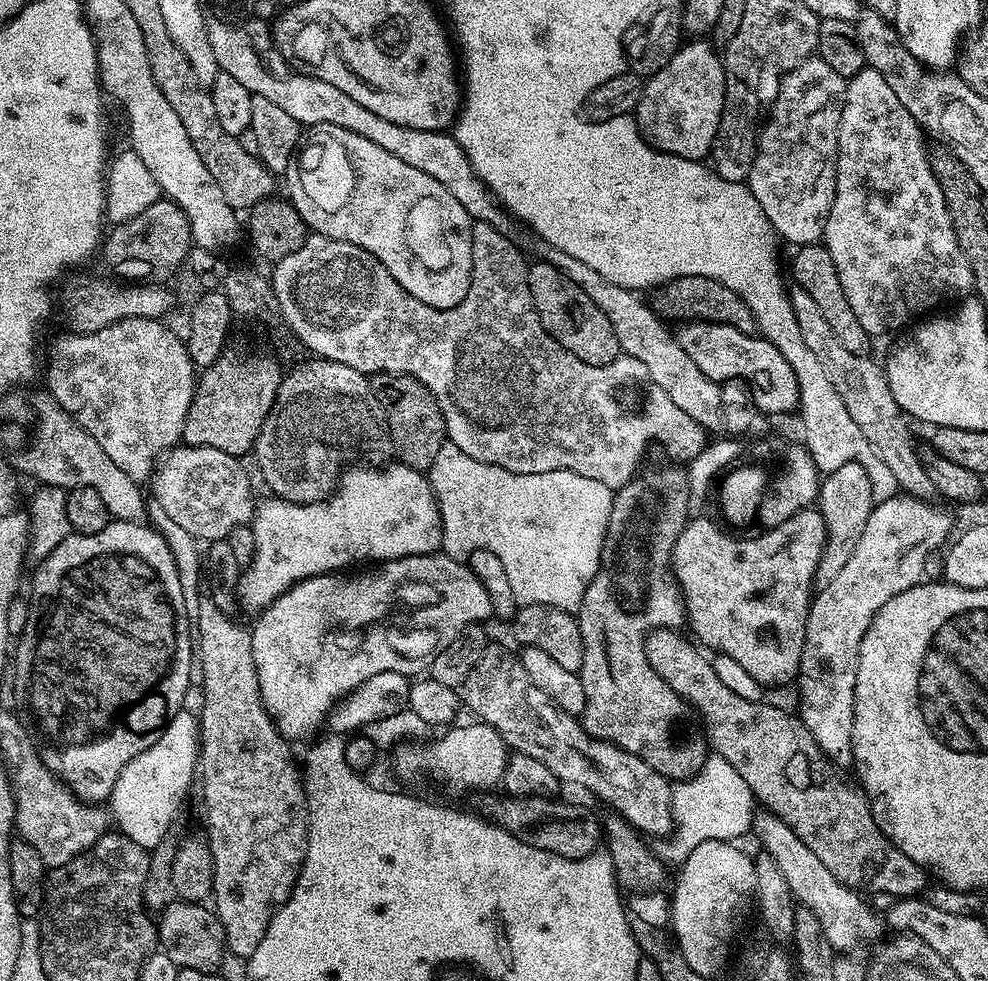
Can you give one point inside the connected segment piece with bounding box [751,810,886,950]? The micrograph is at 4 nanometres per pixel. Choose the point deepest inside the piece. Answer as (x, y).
(846, 918)

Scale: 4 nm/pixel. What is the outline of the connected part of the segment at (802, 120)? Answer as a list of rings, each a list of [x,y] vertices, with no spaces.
[[[804,60],[780,81],[776,99],[770,105],[770,115],[763,121],[758,132],[756,157],[750,166],[746,183],[754,198],[758,198],[758,206],[762,206],[766,218],[771,222],[772,231],[781,241],[789,240],[792,246],[814,244],[824,239],[826,218],[830,214],[836,193],[836,147],[845,83],[846,80],[835,73],[824,60]]]

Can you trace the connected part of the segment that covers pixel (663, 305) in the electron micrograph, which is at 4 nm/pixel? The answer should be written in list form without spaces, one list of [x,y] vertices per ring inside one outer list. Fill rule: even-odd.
[[[683,276],[677,280],[667,280],[651,293],[650,305],[652,310],[665,322],[680,320],[679,322],[703,322],[705,324],[725,324],[734,326],[734,330],[742,330],[749,334],[757,331],[756,319],[742,302],[742,298],[730,286],[722,286],[714,278],[701,276]]]

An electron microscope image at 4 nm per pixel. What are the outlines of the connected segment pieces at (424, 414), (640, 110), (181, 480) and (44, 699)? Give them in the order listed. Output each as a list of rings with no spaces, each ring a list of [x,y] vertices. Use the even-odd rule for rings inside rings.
[[[377,372],[371,377],[370,383],[386,415],[388,436],[397,461],[426,472],[447,439],[444,415],[434,394],[413,376],[403,376],[400,372]]]
[[[707,39],[693,40],[696,40],[693,44],[680,47],[658,74],[644,80],[634,119],[639,135],[657,152],[703,161],[712,151],[714,134],[718,134],[718,122],[722,118],[724,62]]]
[[[177,446],[155,465],[150,477],[152,492],[156,495],[154,503],[164,507],[166,514],[170,514],[170,519],[178,522],[178,526],[183,526],[186,534],[196,537],[197,541],[227,540],[230,530],[234,530],[239,524],[249,523],[254,515],[252,480],[240,463],[237,457],[210,446]]]
[[[112,520],[102,530],[98,530],[98,534],[73,534],[67,536],[62,542],[58,542],[58,546],[54,546],[52,551],[41,564],[35,565],[32,576],[32,596],[30,595],[30,603],[28,605],[28,621],[26,622],[26,633],[30,634],[27,639],[28,644],[15,645],[14,659],[10,664],[10,673],[12,672],[12,696],[16,699],[15,707],[18,709],[18,715],[24,721],[24,726],[32,735],[32,741],[36,743],[36,751],[39,752],[42,762],[52,771],[55,778],[61,781],[80,800],[85,802],[102,802],[107,801],[112,795],[114,786],[118,782],[118,778],[122,774],[122,770],[137,756],[142,750],[146,750],[146,746],[154,746],[154,742],[158,742],[160,732],[168,724],[170,718],[174,718],[174,714],[181,711],[185,707],[184,695],[188,692],[188,683],[191,682],[192,676],[194,680],[194,636],[190,631],[190,617],[186,614],[186,602],[182,602],[182,582],[178,582],[178,566],[174,566],[174,554],[170,554],[170,546],[162,539],[159,532],[147,523],[141,522],[135,524],[129,520]]]

